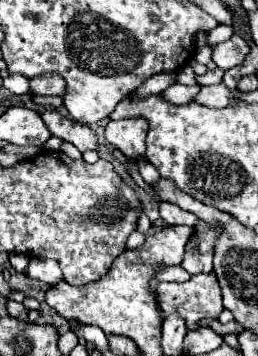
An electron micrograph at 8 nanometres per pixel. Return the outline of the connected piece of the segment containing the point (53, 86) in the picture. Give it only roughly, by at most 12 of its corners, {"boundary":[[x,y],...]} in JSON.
{"boundary":[[53,74],[35,76],[31,92],[63,96],[65,80]]}

